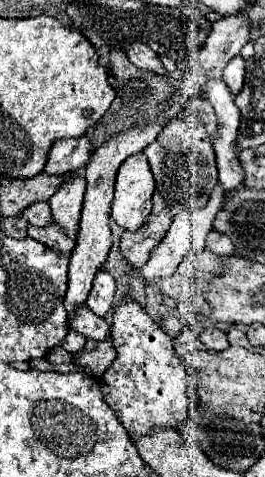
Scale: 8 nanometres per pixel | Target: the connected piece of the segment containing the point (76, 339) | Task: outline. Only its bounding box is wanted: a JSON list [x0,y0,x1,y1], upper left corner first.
[62,330,86,350]

